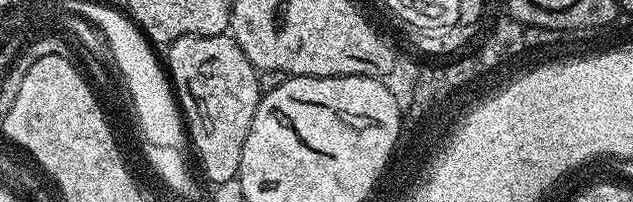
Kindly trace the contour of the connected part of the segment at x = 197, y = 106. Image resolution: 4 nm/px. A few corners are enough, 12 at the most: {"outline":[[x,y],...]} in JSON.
{"outline":[[227,33],[182,36],[166,70],[205,179],[232,182],[260,107]]}

